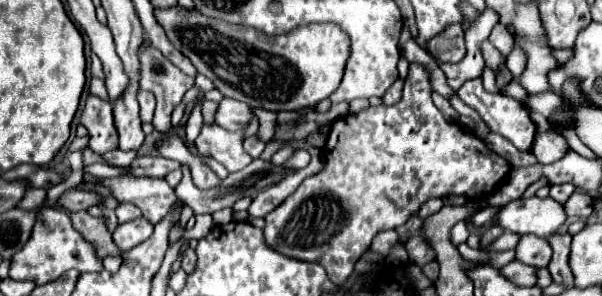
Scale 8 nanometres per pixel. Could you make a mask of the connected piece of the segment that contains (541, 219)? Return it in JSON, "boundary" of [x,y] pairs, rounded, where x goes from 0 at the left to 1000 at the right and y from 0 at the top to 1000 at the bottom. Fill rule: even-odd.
{"boundary":[[[917,666],[897,672],[857,672],[831,706],[824,726],[824,760],[837,767],[841,780],[854,780],[864,794],[884,787],[897,801],[920,794],[940,753],[937,693],[920,679]]]}

